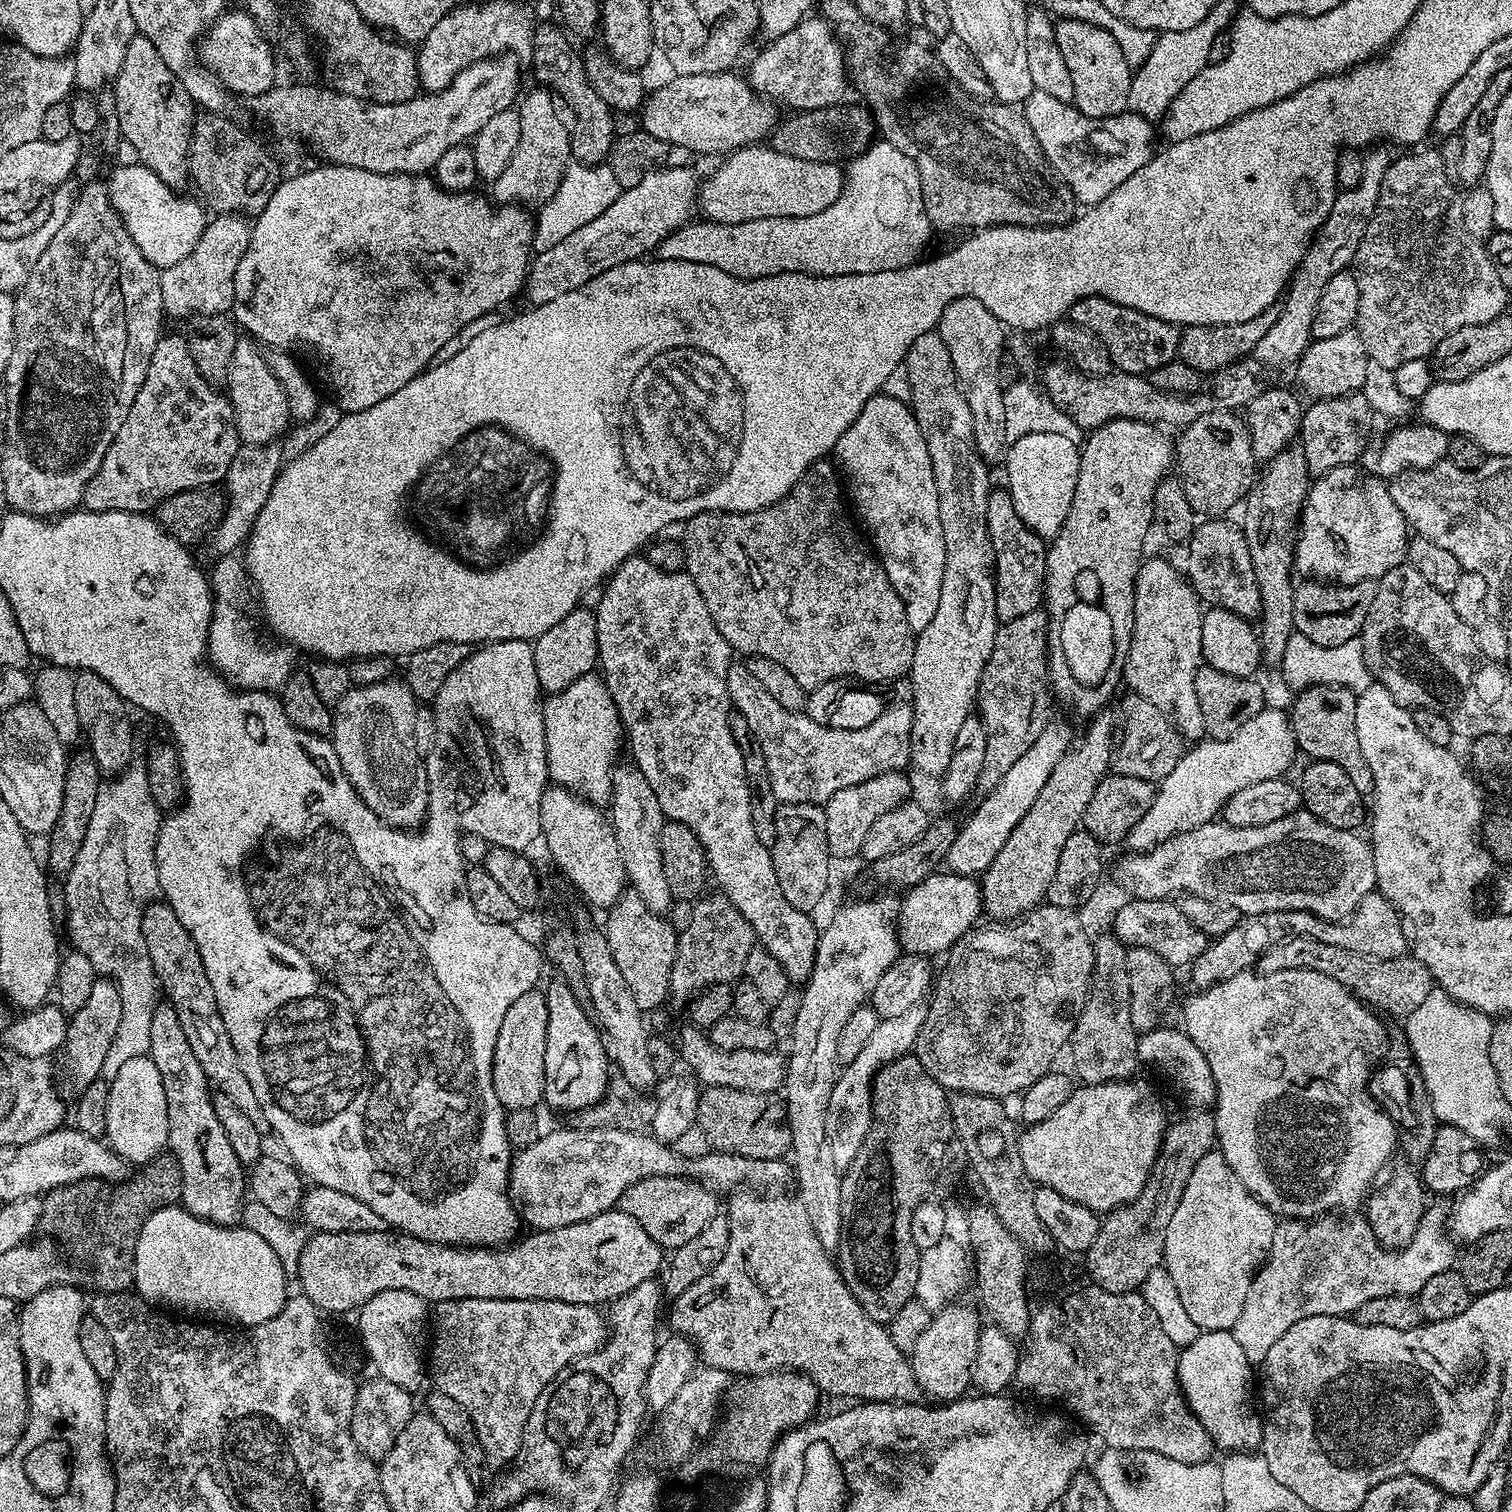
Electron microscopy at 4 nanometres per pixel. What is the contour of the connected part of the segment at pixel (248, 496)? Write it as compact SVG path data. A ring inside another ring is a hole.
M241 443L240 449L234 454L234 462L230 462L230 470L224 476L226 487L226 507L224 516L216 528L211 529L206 545L213 552L213 557L221 558L237 551L252 535L252 527L262 510L266 506L266 498L270 498L270 490L280 475L286 457L279 443L246 444Z

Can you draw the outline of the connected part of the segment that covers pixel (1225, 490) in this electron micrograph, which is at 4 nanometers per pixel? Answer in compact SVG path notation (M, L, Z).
M1232 410L1202 414L1198 422L1190 422L1190 426L1182 429L1179 433L1180 441L1177 439L1174 444L1174 464L1177 469L1180 467L1178 475L1184 483L1186 498L1192 504L1192 511L1204 518L1220 518L1228 514L1236 503L1237 507L1247 497L1258 479L1258 461L1254 454L1250 430L1247 423L1236 416L1239 415Z

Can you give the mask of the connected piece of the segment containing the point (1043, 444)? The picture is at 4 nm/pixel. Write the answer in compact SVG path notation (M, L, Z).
M1026 434L1011 441L1006 460L1007 456L1006 490L1012 495L1020 520L1041 538L1056 536L1062 522L1066 522L1066 514L1070 514L1070 502L1074 502L1074 486L1080 469L1077 441L1062 438L1062 434Z

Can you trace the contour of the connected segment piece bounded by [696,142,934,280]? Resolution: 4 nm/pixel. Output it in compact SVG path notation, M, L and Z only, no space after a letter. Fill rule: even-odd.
M873 142L851 158L853 160L846 164L844 188L826 210L818 210L809 216L762 218L741 224L716 224L706 219L696 222L696 262L718 266L718 270L726 270L726 274L743 280L753 280L779 272L805 272L815 276L870 274L904 268L915 261L916 252L927 246L934 229L924 209L922 186L914 162L910 162L898 146L887 142Z

